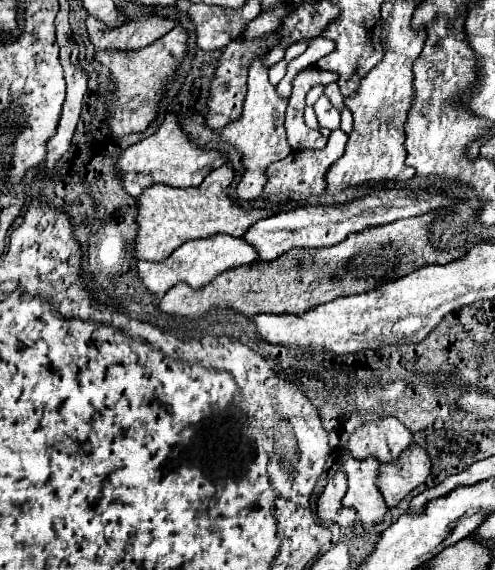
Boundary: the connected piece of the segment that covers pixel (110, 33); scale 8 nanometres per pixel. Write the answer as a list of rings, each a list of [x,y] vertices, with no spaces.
[[[94,16],[86,18],[88,36],[96,50],[138,50],[158,40],[174,26],[176,24],[172,20],[166,20],[162,16],[134,18],[132,22],[126,22],[118,28],[108,28]]]

